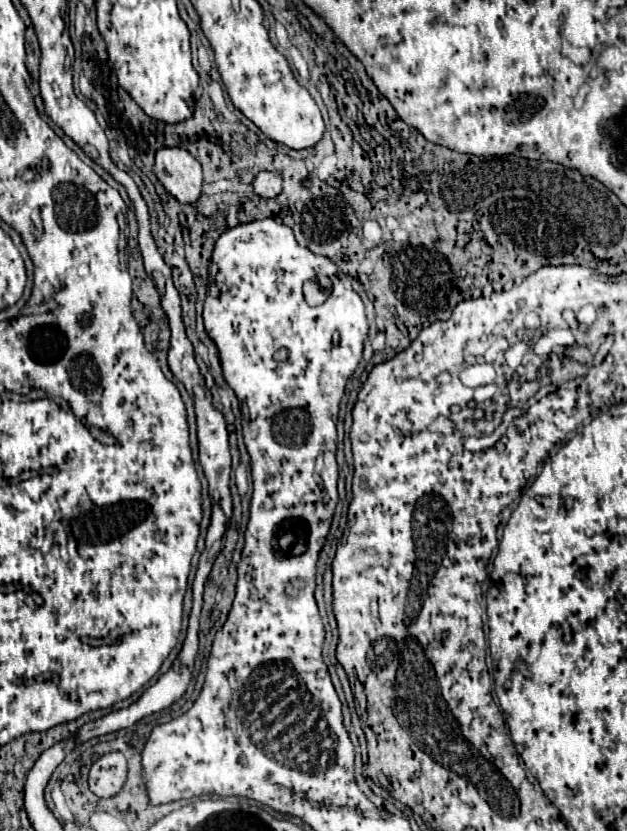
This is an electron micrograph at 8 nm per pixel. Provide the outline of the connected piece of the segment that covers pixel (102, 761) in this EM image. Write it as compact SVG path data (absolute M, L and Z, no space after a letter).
M119 751L99 757L89 771L89 787L101 799L117 795L123 789L125 779L127 779L127 759Z

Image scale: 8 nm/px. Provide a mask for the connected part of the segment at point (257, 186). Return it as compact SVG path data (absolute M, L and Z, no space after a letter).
M261 171L253 181L253 191L263 199L273 199L281 193L281 177L277 173Z

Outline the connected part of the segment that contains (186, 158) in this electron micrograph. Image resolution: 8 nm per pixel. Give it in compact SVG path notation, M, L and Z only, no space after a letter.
M161 149L155 157L155 175L183 205L193 205L203 191L201 165L183 149Z

